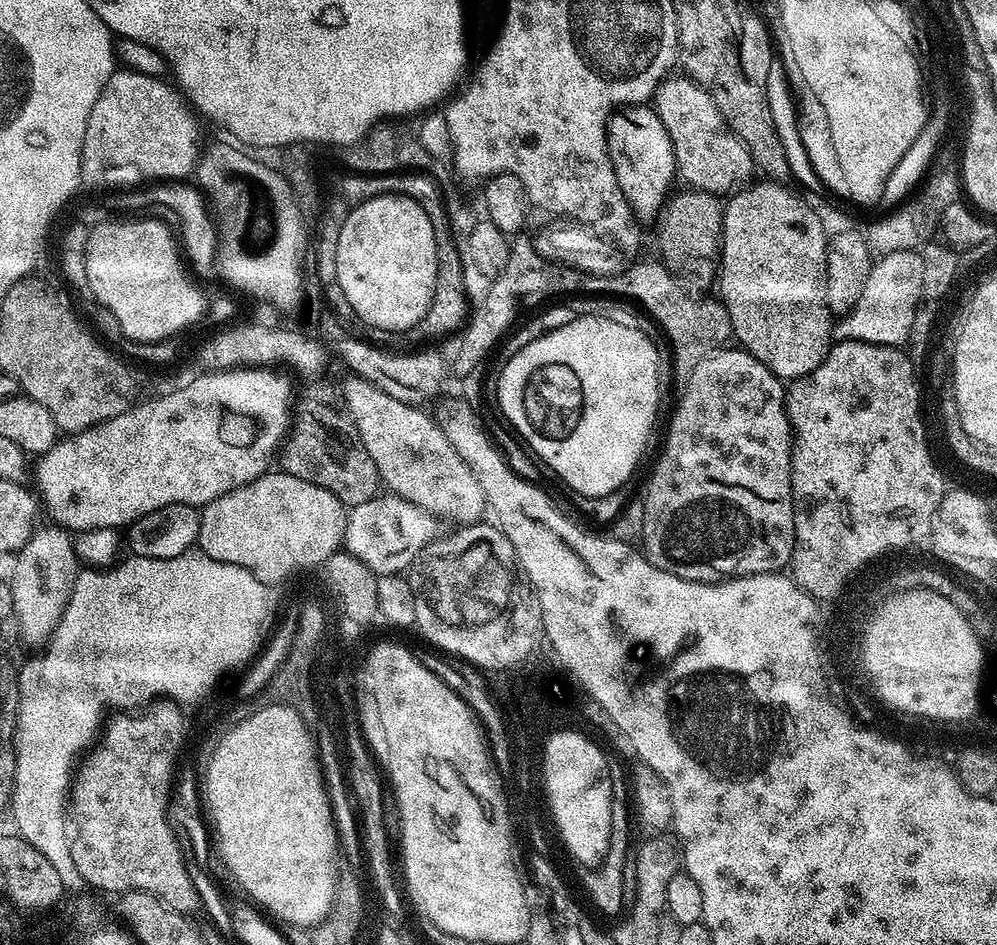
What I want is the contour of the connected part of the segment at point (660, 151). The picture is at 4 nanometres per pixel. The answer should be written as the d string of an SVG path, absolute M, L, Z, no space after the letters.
M629 106L613 112L612 117L608 119L608 153L618 186L622 186L622 194L632 207L632 215L640 222L655 221L673 191L672 179L675 181L678 176L674 146L670 142L670 134L666 134L666 126L662 126L655 107Z

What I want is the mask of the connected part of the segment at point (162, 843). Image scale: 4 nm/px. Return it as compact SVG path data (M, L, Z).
M168 705L156 707L148 715L139 720L116 720L108 732L105 749L96 752L92 759L84 756L79 761L70 784L70 803L66 808L70 821L70 858L74 858L74 866L78 866L78 874L82 874L89 889L97 889L104 894L149 892L180 915L200 912L199 892L187 873L185 853L180 853L177 833L163 811L169 768L172 767L173 753L180 744L180 715Z

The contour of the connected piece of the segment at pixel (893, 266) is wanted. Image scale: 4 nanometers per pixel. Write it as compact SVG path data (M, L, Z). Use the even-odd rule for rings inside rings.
M919 251L891 253L888 256L881 256L875 261L866 278L866 286L862 290L862 298L858 298L858 306L849 312L847 316L839 317L834 328L836 340L861 340L867 344L893 343L895 340L903 339L907 331L907 324L911 323L913 304L918 295L917 288L922 288L923 258Z

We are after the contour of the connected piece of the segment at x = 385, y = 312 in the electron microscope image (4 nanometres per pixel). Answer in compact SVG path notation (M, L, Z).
M379 196L370 198L370 202L362 202L355 205L347 213L345 225L342 226L342 234L339 235L337 246L337 285L342 286L342 294L346 294L346 302L354 310L357 321L361 325L370 328L379 328L384 334L404 334L413 328L426 314L430 302L436 293L436 239L434 238L434 226L430 226L430 218L426 218L426 210L418 202L414 202L409 196Z

